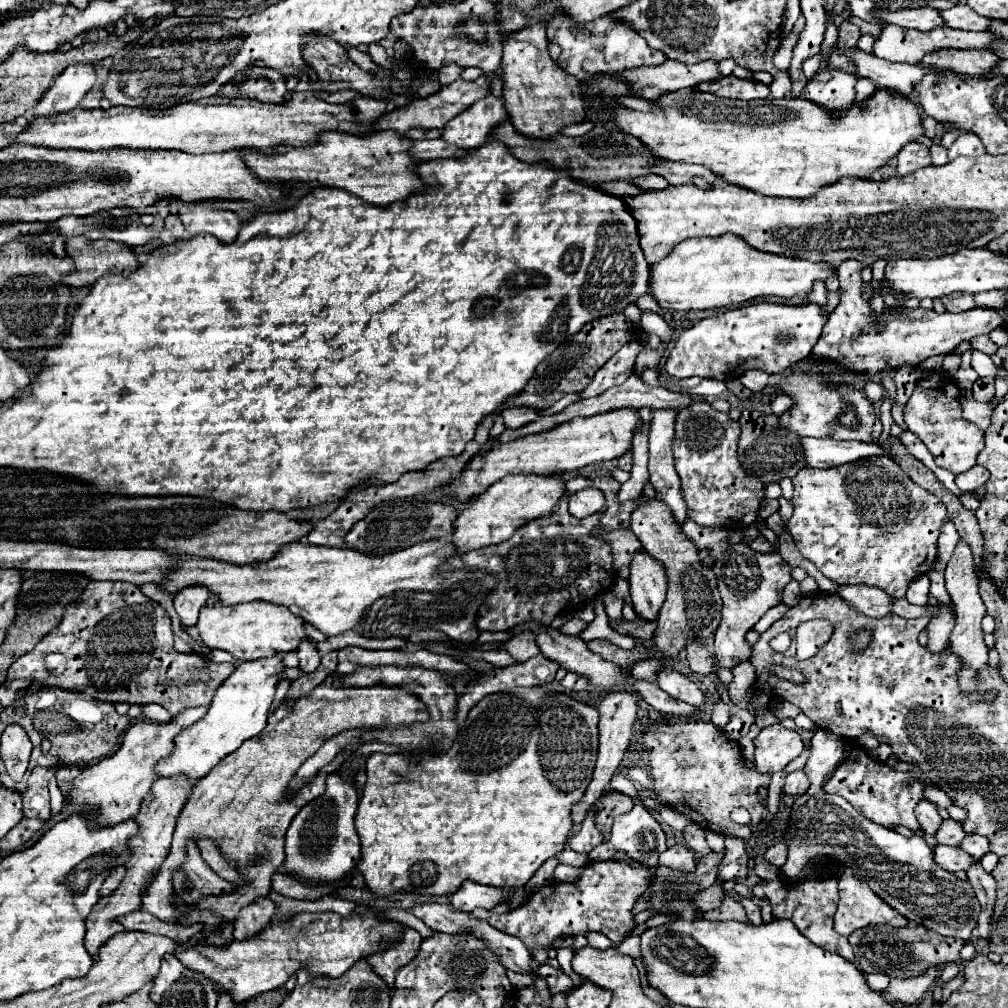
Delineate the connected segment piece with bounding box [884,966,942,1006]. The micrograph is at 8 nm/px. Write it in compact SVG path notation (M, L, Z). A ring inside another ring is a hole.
M940 966L926 968L920 976L914 978L892 978L890 986L884 990L888 1000L900 1000L902 1004L918 1004L930 984L940 976Z

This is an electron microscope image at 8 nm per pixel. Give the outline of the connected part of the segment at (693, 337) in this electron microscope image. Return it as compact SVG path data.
M762 302L732 308L704 318L692 328L684 330L668 354L664 370L674 378L700 376L722 382L740 378L750 368L766 374L782 374L790 364L806 358L812 352L826 320L828 314L822 314L822 310L812 302L804 306Z

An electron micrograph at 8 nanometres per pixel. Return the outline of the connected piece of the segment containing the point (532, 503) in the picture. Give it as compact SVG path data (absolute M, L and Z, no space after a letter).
M508 474L496 484L492 484L486 492L476 496L476 500L458 514L452 542L456 542L456 550L460 552L484 548L486 544L500 544L508 540L526 522L548 516L562 496L564 480L560 474Z

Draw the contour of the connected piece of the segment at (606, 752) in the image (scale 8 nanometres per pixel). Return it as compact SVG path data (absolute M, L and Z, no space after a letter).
M622 690L622 692L608 692L608 696L602 700L600 704L600 722L598 722L598 730L600 730L600 750L598 750L598 762L596 762L596 770L594 770L594 778L584 794L584 798L580 800L580 804L574 808L574 824L578 826L584 820L584 814L594 806L594 802L604 794L610 778L614 776L614 772L620 768L622 756L630 746L632 740L632 726L636 722L636 712L638 712L638 692L634 690Z

